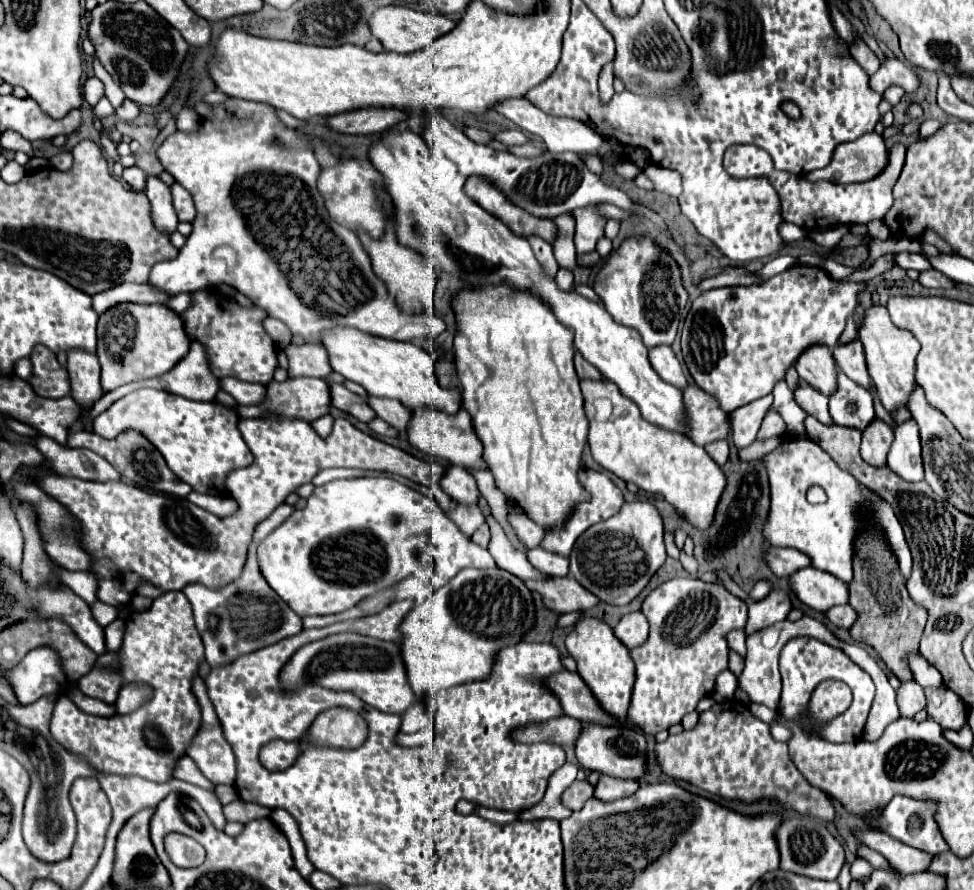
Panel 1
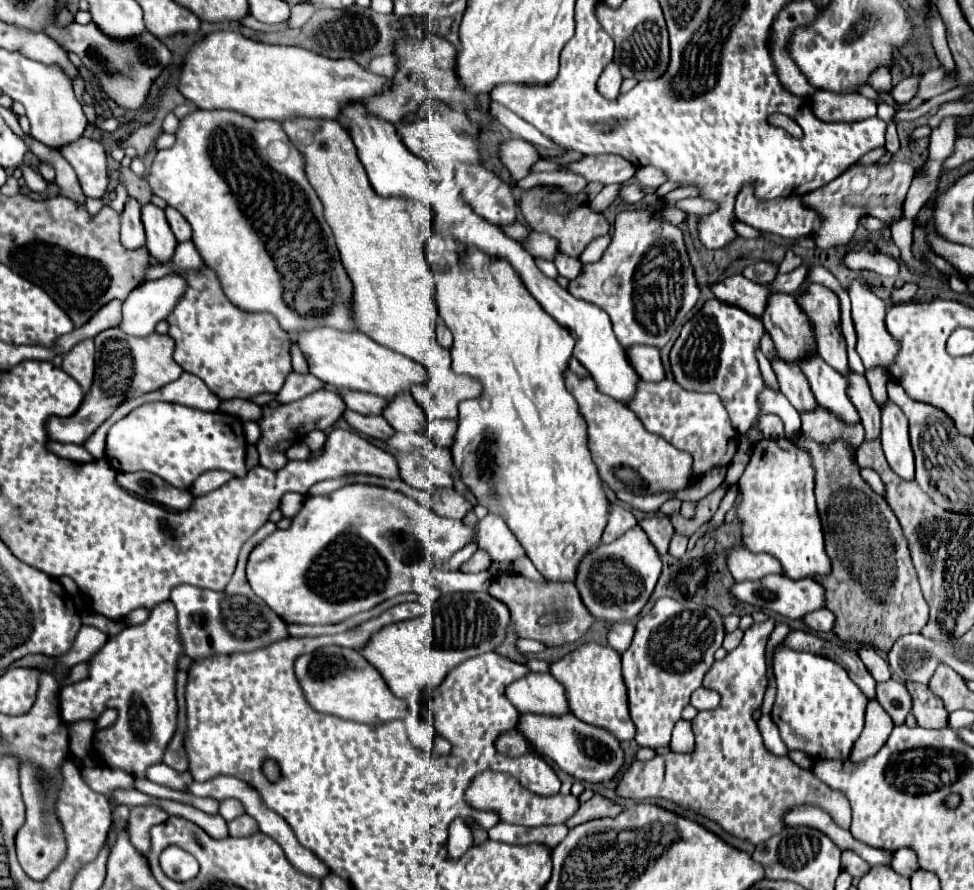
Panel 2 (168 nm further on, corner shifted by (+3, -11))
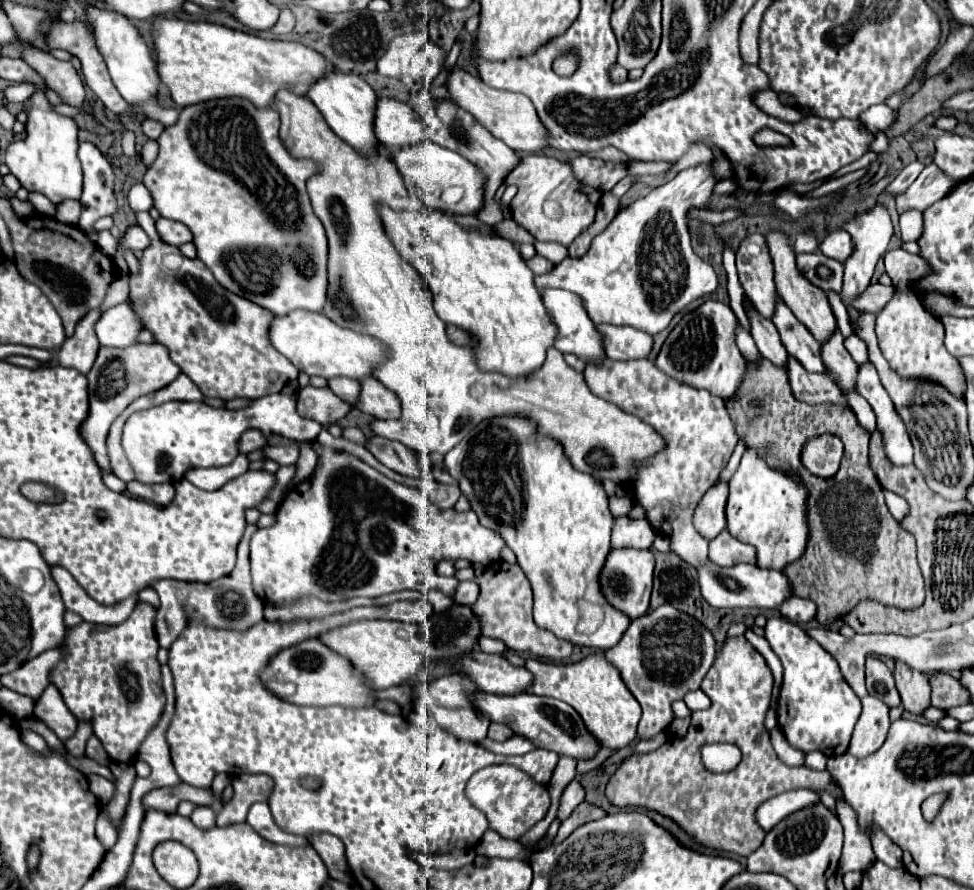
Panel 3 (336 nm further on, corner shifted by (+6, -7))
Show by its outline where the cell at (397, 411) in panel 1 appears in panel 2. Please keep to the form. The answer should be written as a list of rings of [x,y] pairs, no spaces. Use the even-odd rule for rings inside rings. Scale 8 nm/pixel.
[[[343,390],[343,400],[347,404],[347,408],[365,414],[365,416],[377,416],[383,414],[383,410],[387,408],[387,400],[367,394],[367,392],[353,392],[353,390]]]

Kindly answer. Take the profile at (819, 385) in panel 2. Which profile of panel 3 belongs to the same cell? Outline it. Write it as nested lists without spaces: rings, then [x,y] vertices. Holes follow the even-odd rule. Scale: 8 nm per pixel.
[[[780,298],[772,322],[778,328],[782,344],[786,346],[790,356],[794,356],[810,372],[824,372],[824,362],[820,358],[820,342],[814,340],[810,330],[786,308]]]

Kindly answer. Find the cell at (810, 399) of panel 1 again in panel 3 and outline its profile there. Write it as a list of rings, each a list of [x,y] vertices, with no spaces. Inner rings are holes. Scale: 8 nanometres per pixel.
[[[742,302],[748,322],[750,322],[750,332],[756,340],[756,346],[760,350],[760,354],[764,358],[768,358],[770,362],[774,362],[776,366],[786,366],[788,360],[788,352],[780,340],[778,330],[774,328],[772,320],[766,320],[762,316],[758,316],[758,310],[750,304],[750,302]]]

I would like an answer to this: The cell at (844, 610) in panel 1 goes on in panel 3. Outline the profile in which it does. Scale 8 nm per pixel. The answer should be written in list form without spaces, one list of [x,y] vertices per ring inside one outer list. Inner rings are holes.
[[[792,596],[790,600],[786,600],[786,604],[782,604],[782,608],[778,608],[780,614],[796,624],[802,624],[802,622],[810,622],[814,620],[814,612],[816,612],[816,606],[812,600],[806,600],[806,598],[796,598]]]

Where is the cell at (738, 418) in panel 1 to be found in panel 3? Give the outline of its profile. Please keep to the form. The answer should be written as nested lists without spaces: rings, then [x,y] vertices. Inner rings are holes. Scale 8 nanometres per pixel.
[[[716,484],[712,486],[706,496],[702,498],[700,506],[696,508],[694,524],[704,534],[704,538],[712,540],[726,530],[726,518],[724,518],[724,506],[728,498],[728,484]]]

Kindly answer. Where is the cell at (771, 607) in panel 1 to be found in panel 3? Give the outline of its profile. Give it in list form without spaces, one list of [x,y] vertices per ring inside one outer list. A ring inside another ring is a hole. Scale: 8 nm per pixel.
[[[744,636],[726,638],[720,656],[716,656],[708,670],[702,692],[712,700],[712,706],[692,714],[692,724],[684,738],[670,738],[664,746],[646,754],[632,754],[620,764],[616,774],[606,786],[606,796],[614,806],[650,808],[662,816],[672,818],[694,842],[732,852],[738,856],[750,856],[764,840],[764,830],[756,824],[756,808],[782,792],[796,788],[826,790],[834,798],[840,790],[830,782],[830,774],[810,768],[790,768],[778,760],[768,730],[764,726],[766,712],[772,698],[772,672],[762,654],[748,644]],[[714,742],[736,744],[742,750],[742,762],[736,770],[714,774],[702,764],[702,746]]]

